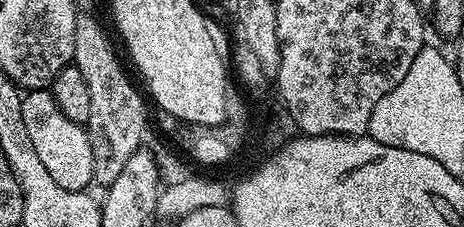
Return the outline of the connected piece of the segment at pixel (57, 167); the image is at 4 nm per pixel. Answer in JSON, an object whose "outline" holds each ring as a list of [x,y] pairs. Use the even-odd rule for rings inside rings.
{"outline":[[[45,88],[26,91],[21,97],[21,109],[31,146],[35,146],[35,154],[39,154],[39,162],[43,162],[51,178],[55,178],[63,190],[86,191],[90,187],[88,184],[94,183],[93,151],[86,125],[71,122],[71,118],[67,118],[67,114],[63,114],[55,104],[52,91]]]}

